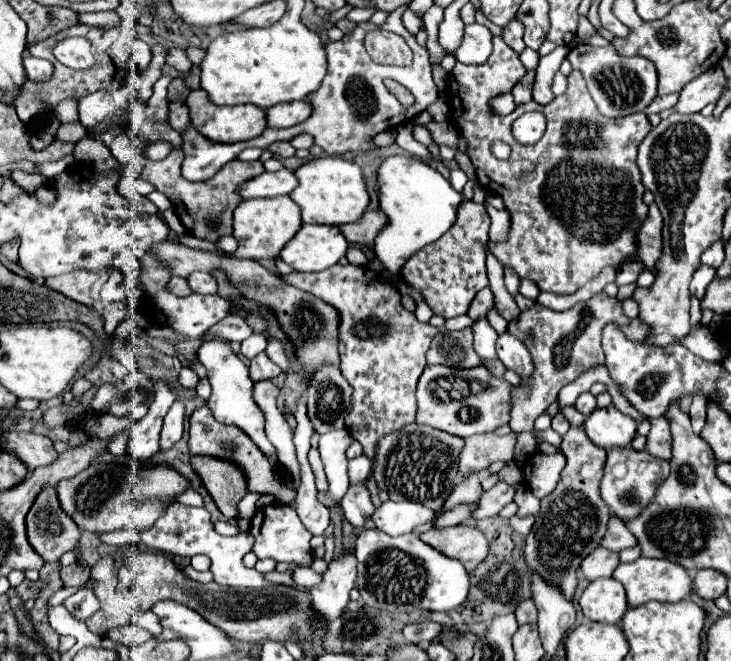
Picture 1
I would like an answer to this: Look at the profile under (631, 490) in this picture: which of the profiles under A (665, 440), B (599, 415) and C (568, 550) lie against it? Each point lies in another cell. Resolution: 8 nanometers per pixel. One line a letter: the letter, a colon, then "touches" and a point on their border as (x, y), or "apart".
A: touches (656, 457)
B: touches (618, 447)
C: touches (599, 486)

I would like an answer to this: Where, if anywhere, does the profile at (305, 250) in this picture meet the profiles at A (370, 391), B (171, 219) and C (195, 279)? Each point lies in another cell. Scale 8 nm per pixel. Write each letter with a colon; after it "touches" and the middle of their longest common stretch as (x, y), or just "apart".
A: touches (317, 271)
B: apart
C: apart

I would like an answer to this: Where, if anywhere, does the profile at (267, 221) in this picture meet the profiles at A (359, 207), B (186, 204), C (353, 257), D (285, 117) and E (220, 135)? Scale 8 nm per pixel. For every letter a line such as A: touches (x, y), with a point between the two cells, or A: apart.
A: touches (297, 205)
B: touches (232, 216)
C: apart
D: apart
E: apart

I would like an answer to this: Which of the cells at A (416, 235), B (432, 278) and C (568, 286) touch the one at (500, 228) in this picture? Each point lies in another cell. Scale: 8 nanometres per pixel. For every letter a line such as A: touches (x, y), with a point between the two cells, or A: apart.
A: apart
B: touches (489, 219)
C: touches (508, 229)

